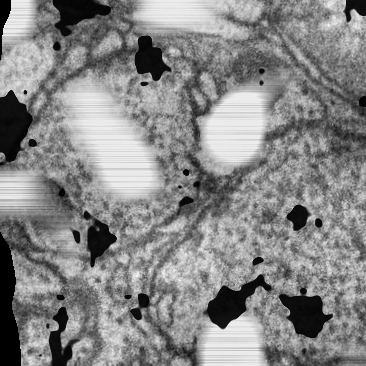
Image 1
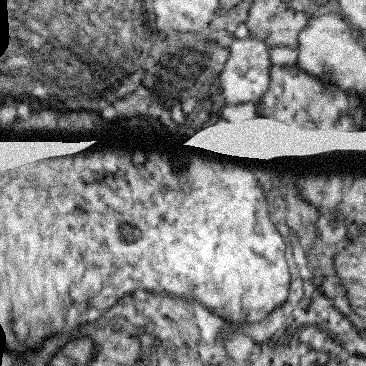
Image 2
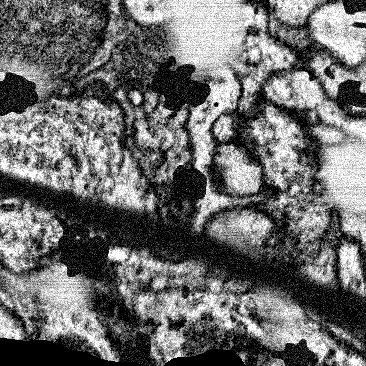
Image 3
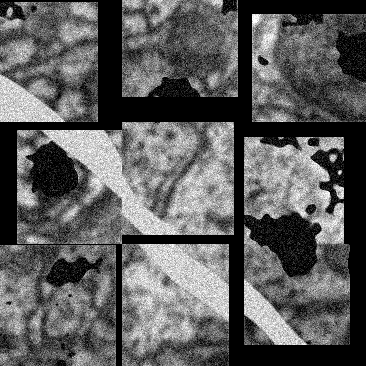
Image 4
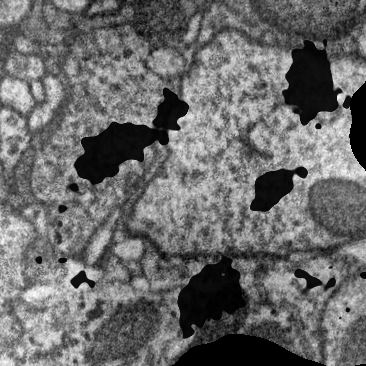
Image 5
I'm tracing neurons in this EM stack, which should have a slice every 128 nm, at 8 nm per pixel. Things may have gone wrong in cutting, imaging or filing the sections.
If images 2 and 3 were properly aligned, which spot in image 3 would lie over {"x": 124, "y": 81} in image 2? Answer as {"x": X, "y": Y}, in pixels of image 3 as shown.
{"x": 85, "y": 68}

